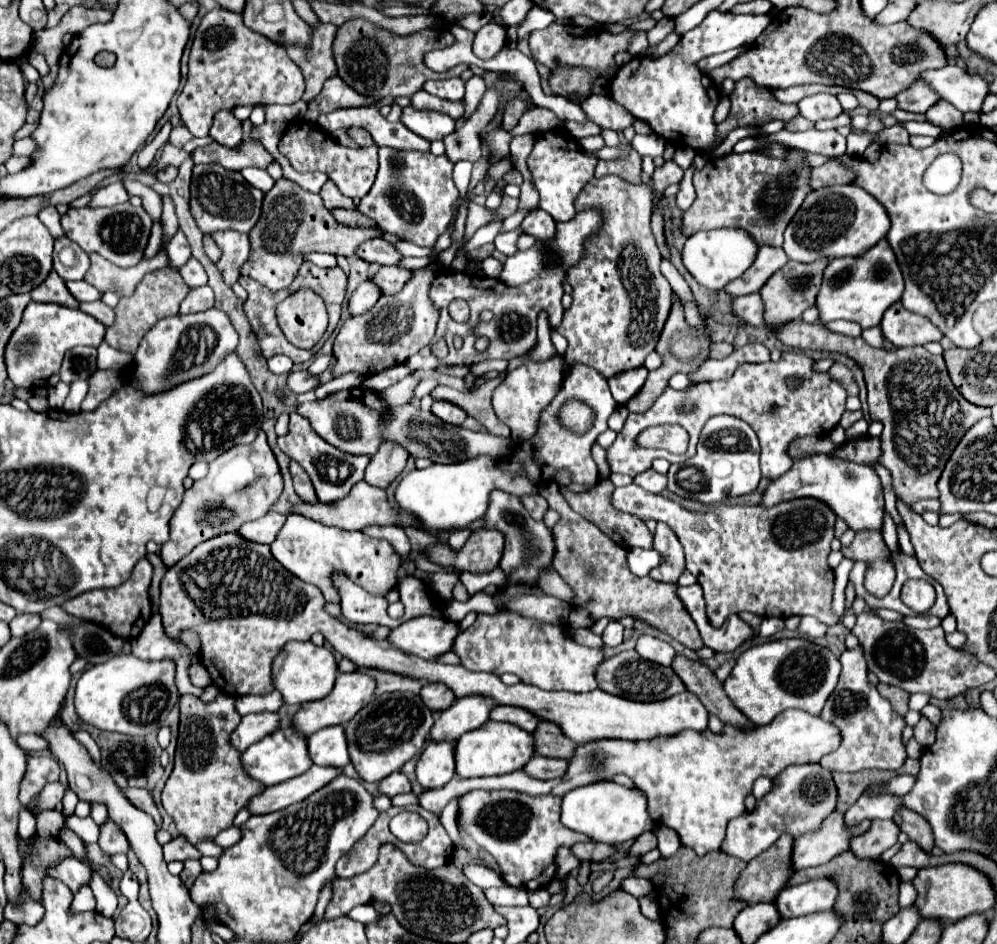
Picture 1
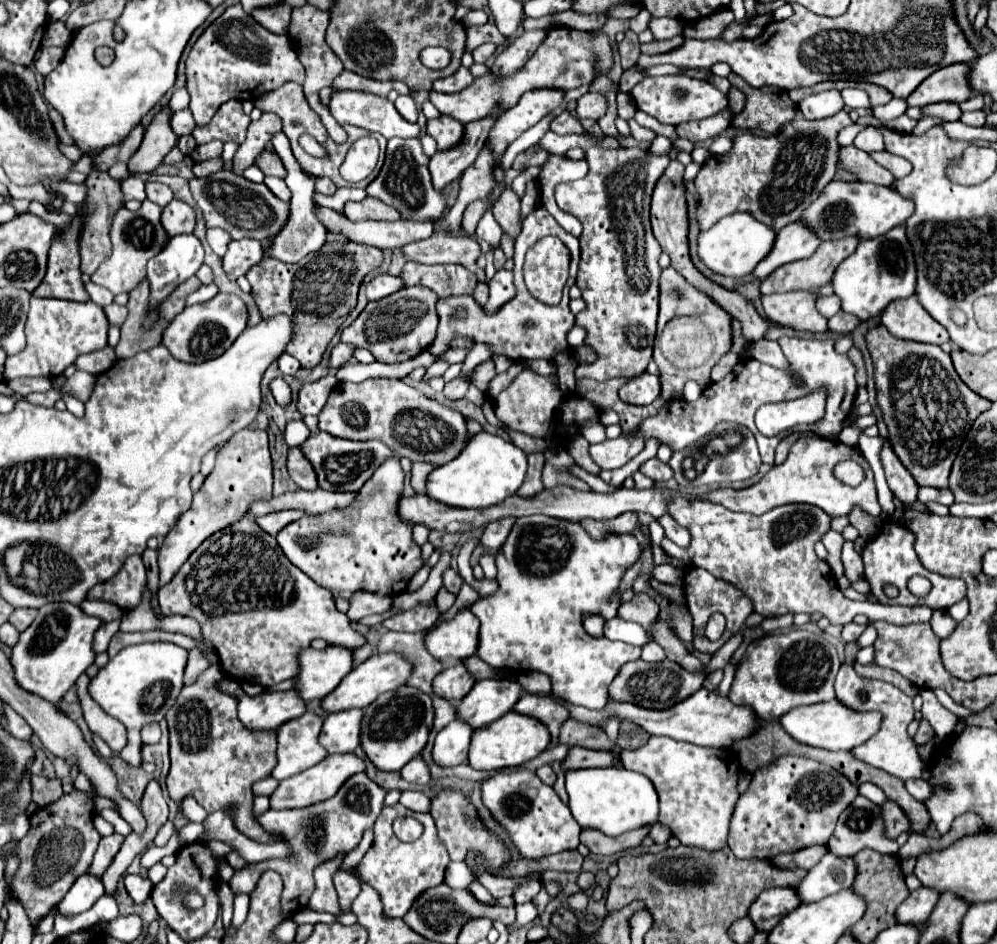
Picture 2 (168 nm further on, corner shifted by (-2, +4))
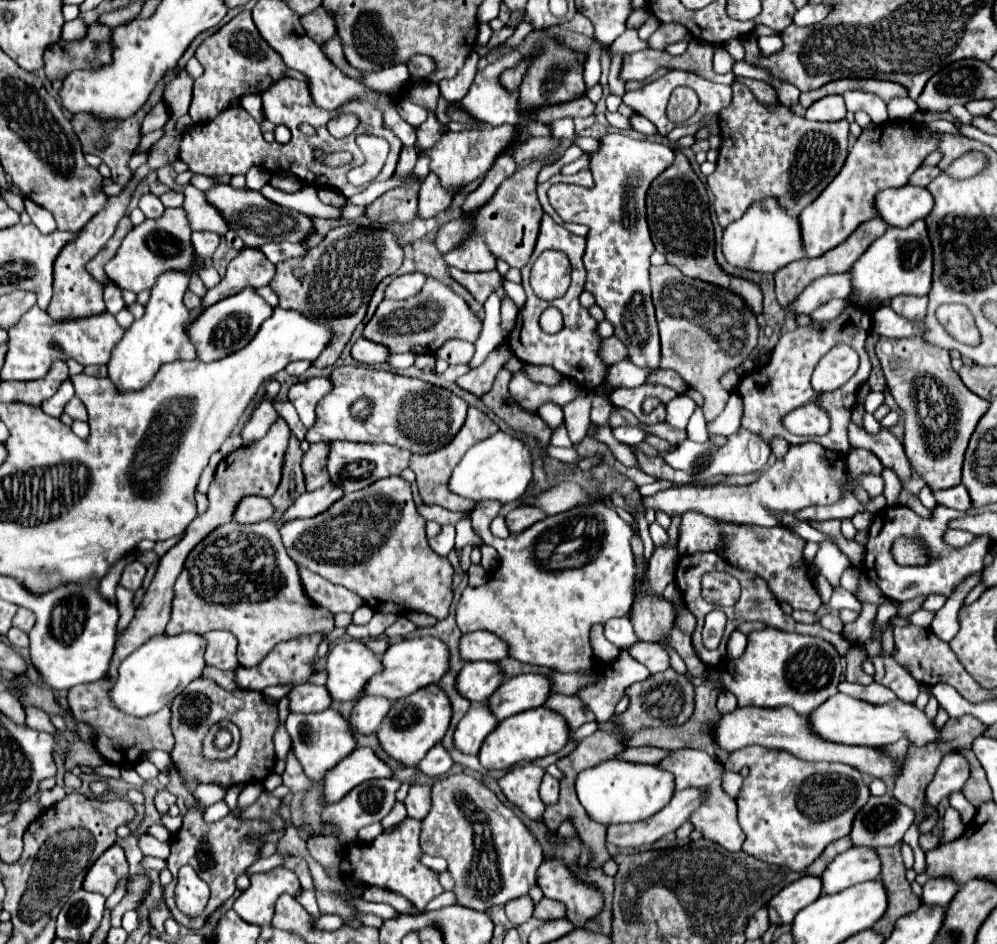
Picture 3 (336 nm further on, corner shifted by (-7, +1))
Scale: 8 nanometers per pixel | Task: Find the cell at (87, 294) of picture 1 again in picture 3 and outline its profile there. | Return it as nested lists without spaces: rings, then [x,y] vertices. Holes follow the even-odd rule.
[[[110,283],[110,285],[104,287],[104,301],[106,301],[106,307],[108,307],[108,311],[110,311],[112,315],[116,315],[120,309],[128,307],[128,305],[124,303],[124,299],[122,299],[122,291],[120,291],[114,283]]]

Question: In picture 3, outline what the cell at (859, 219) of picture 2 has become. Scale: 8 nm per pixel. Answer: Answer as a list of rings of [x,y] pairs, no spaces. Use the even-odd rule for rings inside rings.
[[[904,185],[898,189],[882,191],[876,197],[876,207],[880,217],[884,217],[890,227],[908,227],[932,211],[934,197],[926,187]]]

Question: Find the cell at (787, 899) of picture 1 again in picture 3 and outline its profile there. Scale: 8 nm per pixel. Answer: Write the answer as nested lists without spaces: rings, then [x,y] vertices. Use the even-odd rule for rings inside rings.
[[[852,847],[840,853],[822,873],[822,893],[838,893],[856,883],[878,879],[880,857],[872,847]]]

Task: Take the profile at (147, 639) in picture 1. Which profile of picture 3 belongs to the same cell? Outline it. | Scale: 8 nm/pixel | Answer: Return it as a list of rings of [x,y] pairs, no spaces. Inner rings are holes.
[[[312,683],[296,685],[288,697],[290,697],[292,713],[316,713],[316,711],[324,711],[332,705],[332,697],[330,697],[328,689],[312,685]]]

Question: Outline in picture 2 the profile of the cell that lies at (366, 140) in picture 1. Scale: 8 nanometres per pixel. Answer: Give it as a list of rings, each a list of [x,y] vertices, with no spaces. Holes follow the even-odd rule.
[[[301,6],[301,8],[293,8],[293,14],[291,14],[291,24],[289,24],[289,38],[293,42],[293,48],[301,60],[301,64],[305,66],[307,70],[307,78],[303,82],[303,92],[305,92],[305,98],[309,102],[309,106],[321,116],[321,120],[326,127],[329,136],[337,143],[343,143],[347,139],[347,133],[343,127],[335,122],[335,118],[331,116],[331,112],[319,102],[319,90],[325,88],[325,86],[331,86],[331,80],[343,70],[343,64],[341,60],[335,56],[335,52],[327,46],[325,42],[325,30],[329,26],[329,12],[325,10],[319,10],[315,6]]]

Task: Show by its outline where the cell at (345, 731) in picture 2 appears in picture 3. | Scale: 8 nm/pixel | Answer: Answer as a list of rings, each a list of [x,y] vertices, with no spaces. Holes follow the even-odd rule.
[[[366,695],[364,699],[360,699],[354,705],[352,715],[348,719],[352,723],[352,731],[356,731],[356,735],[376,733],[380,723],[388,715],[392,703],[394,703],[392,699],[378,697],[378,695]]]

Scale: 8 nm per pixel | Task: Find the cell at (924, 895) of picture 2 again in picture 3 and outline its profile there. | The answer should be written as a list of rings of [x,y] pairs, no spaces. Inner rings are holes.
[[[940,877],[940,879],[930,879],[924,885],[922,893],[922,903],[924,905],[942,905],[948,907],[948,903],[954,899],[956,891],[962,885],[956,883],[952,877]]]

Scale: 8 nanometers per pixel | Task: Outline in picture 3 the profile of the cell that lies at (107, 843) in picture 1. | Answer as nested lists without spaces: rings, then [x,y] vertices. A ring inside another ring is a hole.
[[[116,845],[110,847],[104,855],[100,855],[100,859],[88,869],[82,889],[108,897],[118,887],[118,881],[126,877],[128,877],[128,861],[124,857],[122,847]]]

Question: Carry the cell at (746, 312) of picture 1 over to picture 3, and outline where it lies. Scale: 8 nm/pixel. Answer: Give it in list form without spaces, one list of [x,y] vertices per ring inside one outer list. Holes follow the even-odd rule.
[[[838,273],[838,275],[824,275],[812,285],[804,289],[800,299],[792,305],[792,315],[810,315],[818,305],[830,301],[830,299],[846,299],[852,293],[852,277],[850,273]]]

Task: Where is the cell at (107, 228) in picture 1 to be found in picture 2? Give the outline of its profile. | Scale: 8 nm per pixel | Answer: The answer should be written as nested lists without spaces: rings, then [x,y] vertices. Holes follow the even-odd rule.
[[[145,200],[137,212],[131,212],[125,206],[121,206],[113,214],[113,218],[111,218],[111,230],[109,230],[113,252],[97,268],[97,272],[91,276],[91,280],[95,284],[101,284],[101,286],[109,288],[113,294],[121,294],[121,292],[131,292],[145,278],[147,260],[153,258],[155,254],[159,254],[161,248],[163,248],[163,244],[167,242],[167,234],[165,234],[161,222],[159,222],[161,210],[163,210],[161,206]]]

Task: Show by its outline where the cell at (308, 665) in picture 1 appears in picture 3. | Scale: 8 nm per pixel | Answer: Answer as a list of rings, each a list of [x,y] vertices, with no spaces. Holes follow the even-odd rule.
[[[340,641],[328,655],[328,691],[336,701],[356,701],[384,665],[362,641]]]

